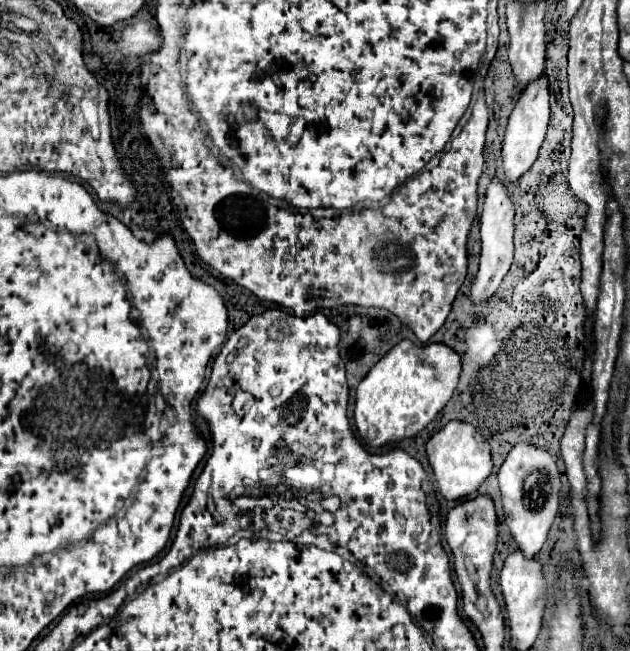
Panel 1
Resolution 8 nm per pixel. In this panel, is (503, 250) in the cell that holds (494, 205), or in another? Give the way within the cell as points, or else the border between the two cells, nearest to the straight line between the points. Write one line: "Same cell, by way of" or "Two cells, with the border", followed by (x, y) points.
Same cell, by way of (494, 228)

